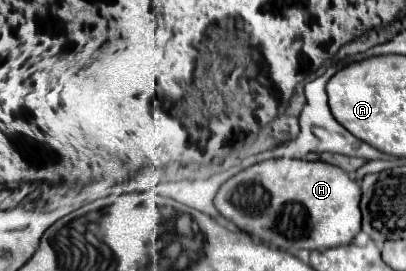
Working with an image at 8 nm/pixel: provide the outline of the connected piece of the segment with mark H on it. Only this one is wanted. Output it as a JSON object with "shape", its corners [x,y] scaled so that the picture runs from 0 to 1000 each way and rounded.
{"shape":[[[670,583],[626,605],[562,672],[532,716],[537,782],[611,856],[680,915],[793,923],[862,900],[887,856],[887,686],[862,649],[803,598],[754,598],[714,583]]]}

